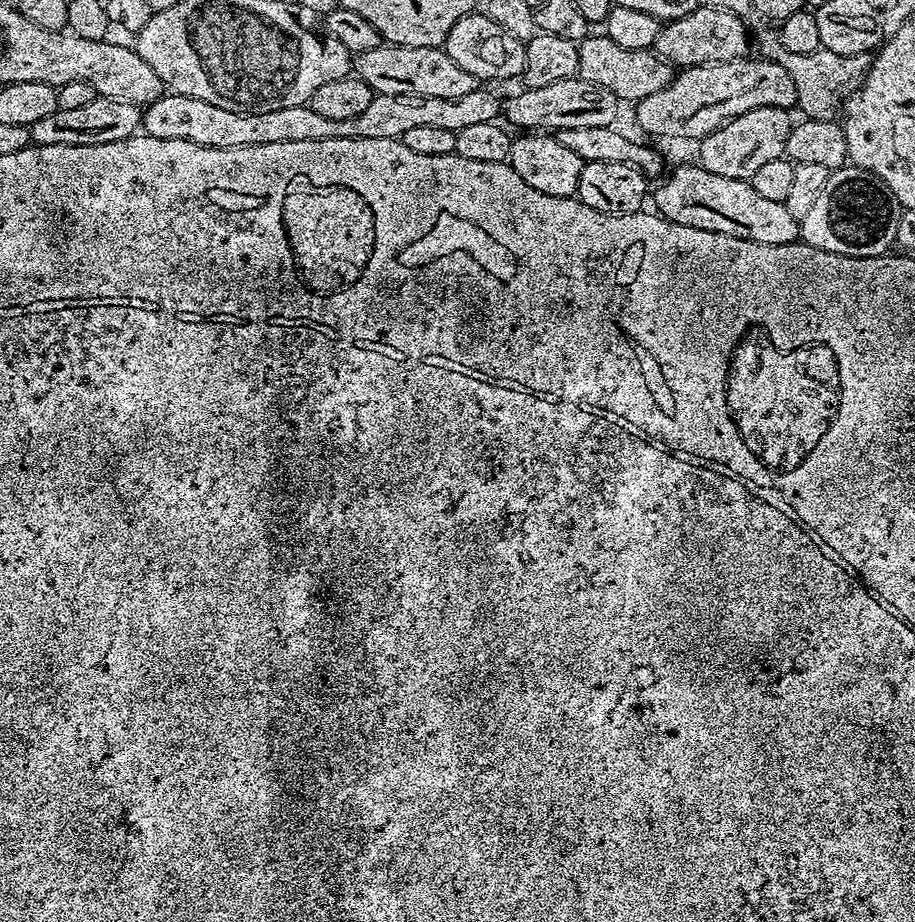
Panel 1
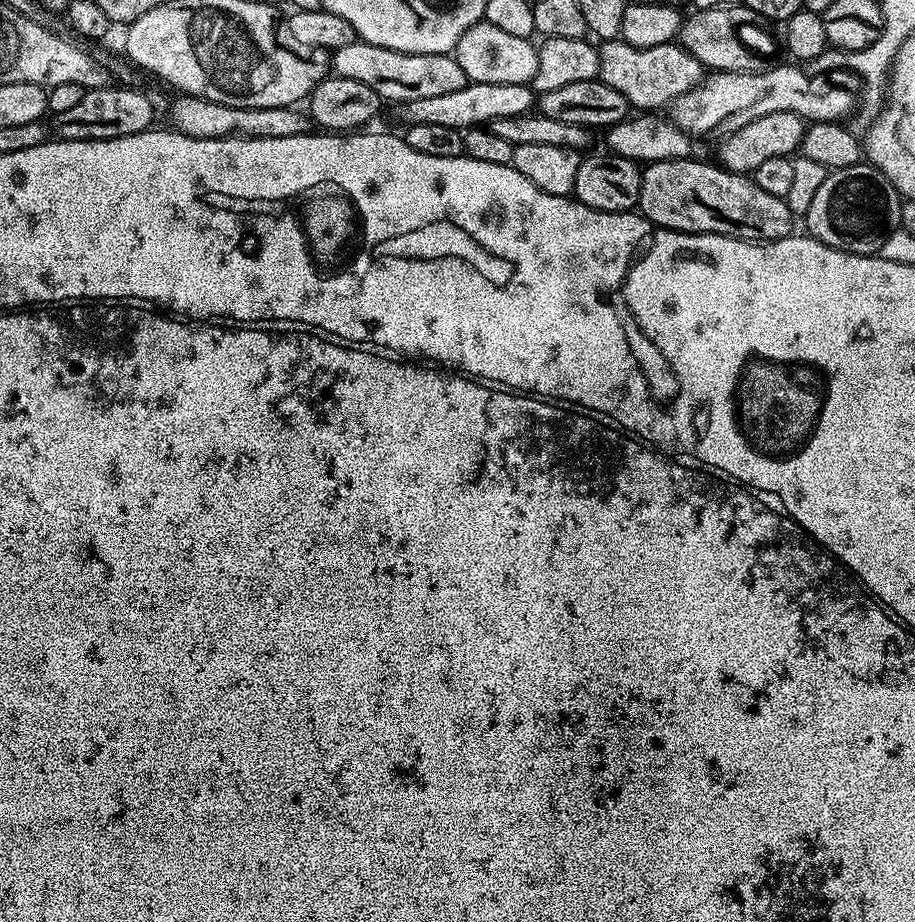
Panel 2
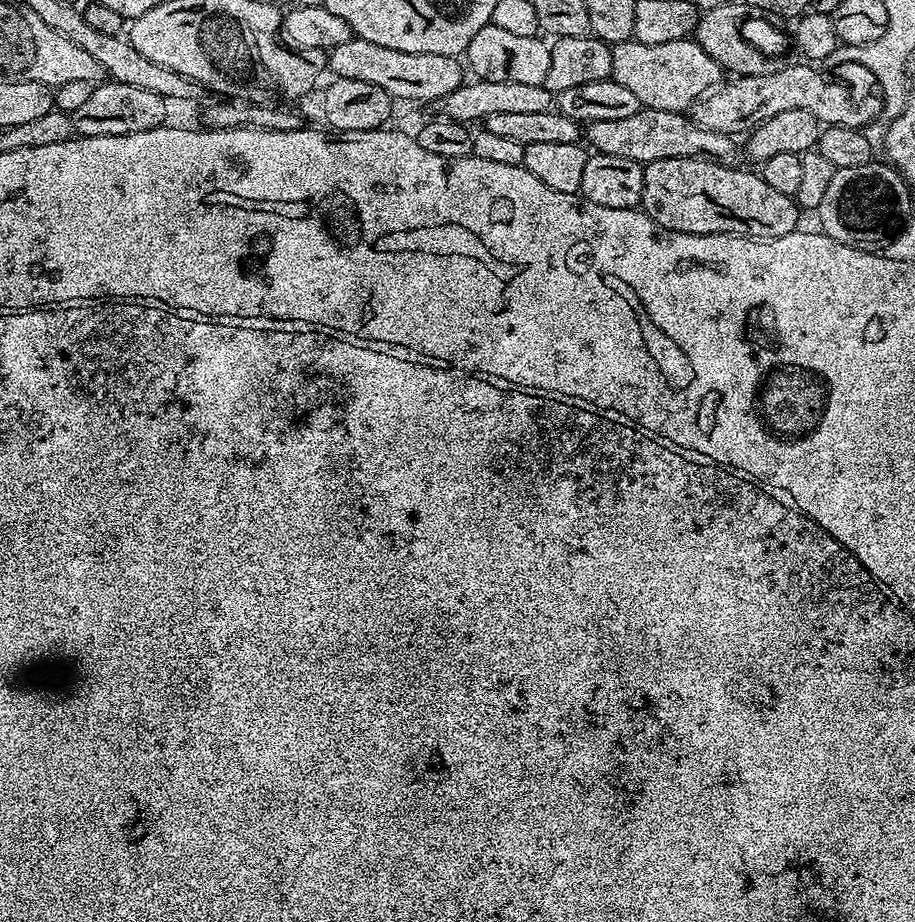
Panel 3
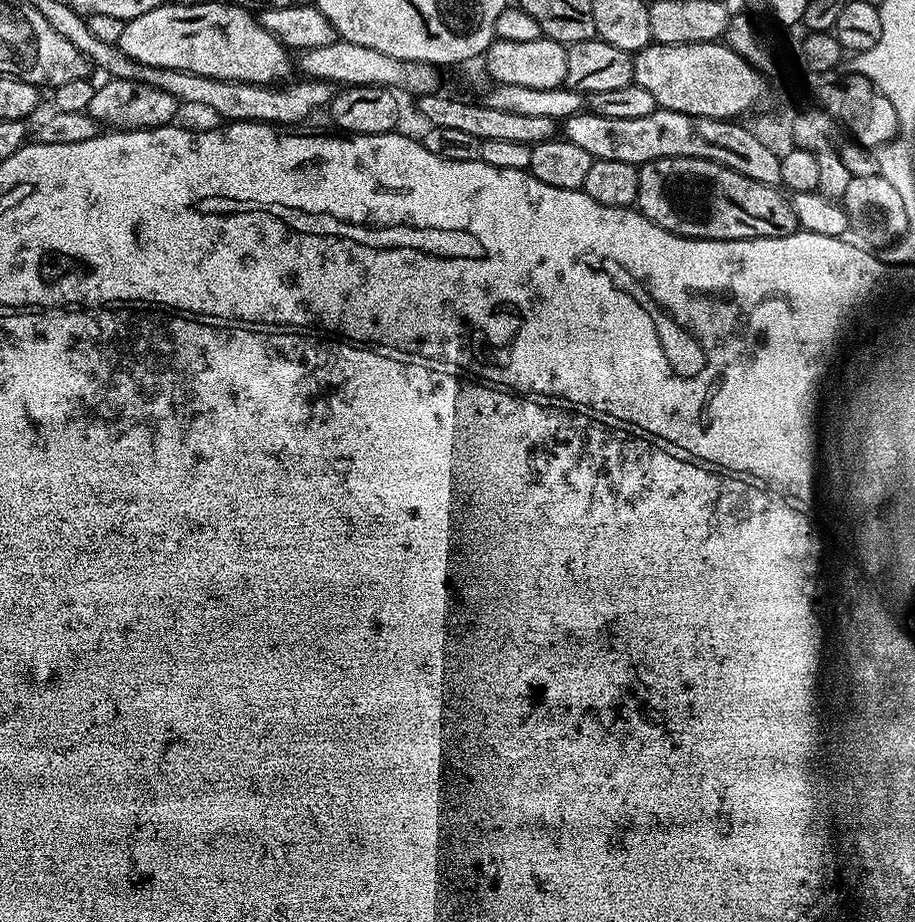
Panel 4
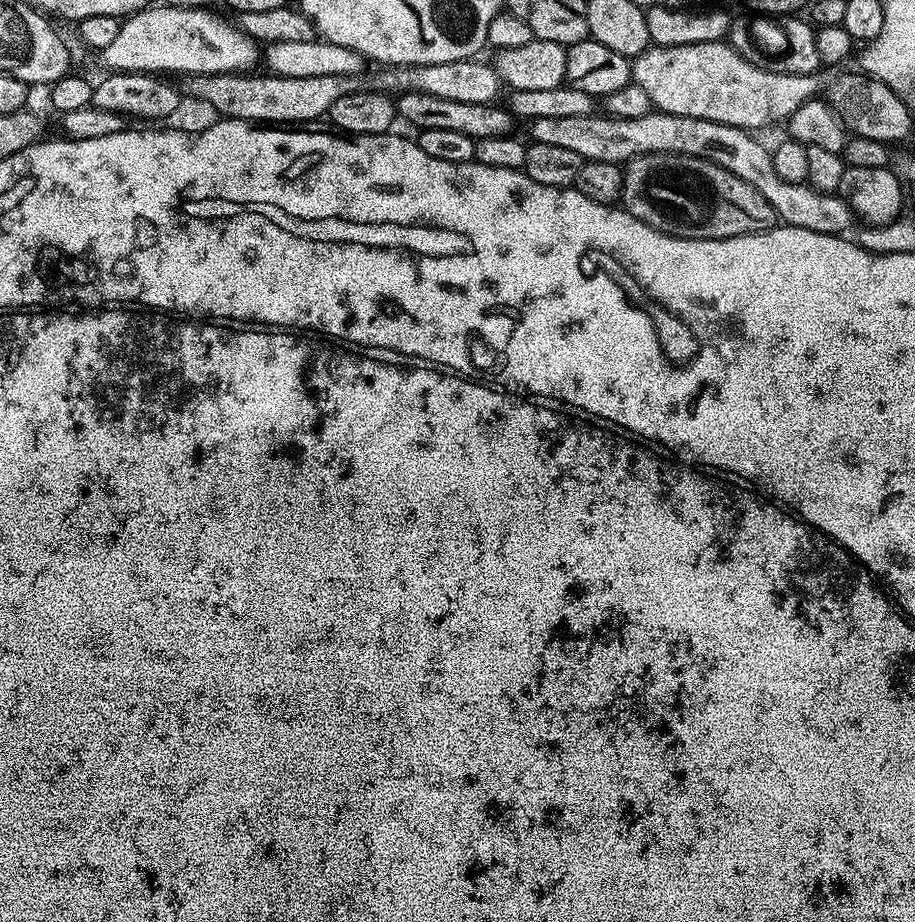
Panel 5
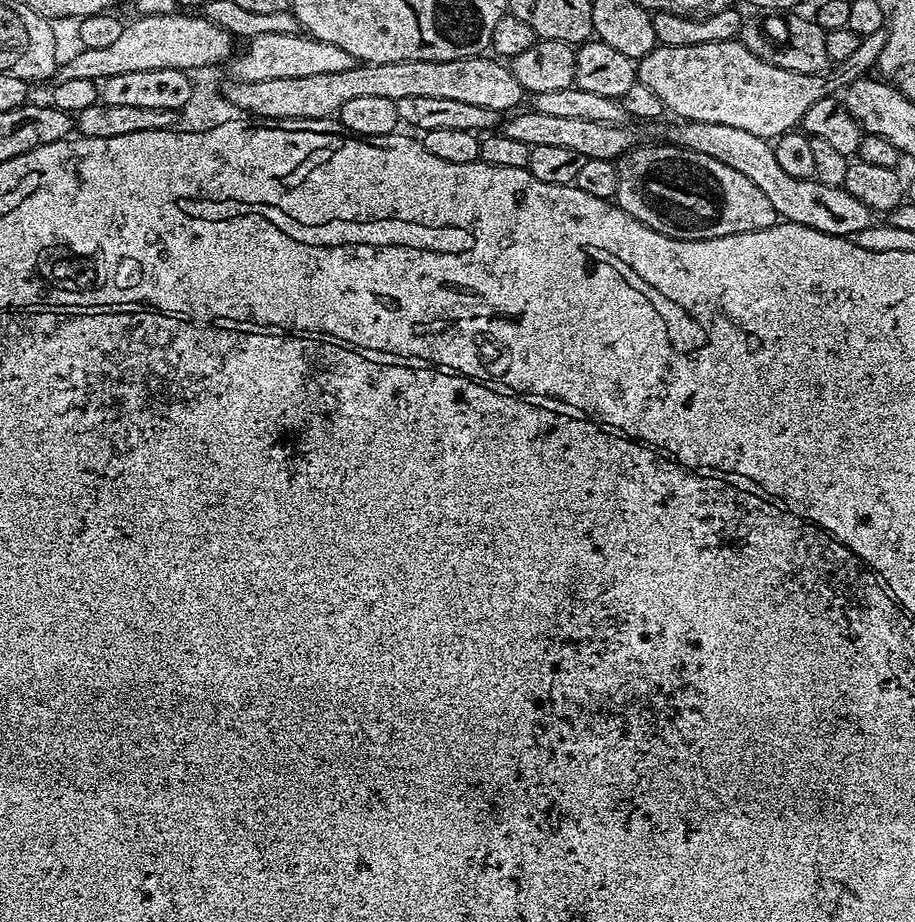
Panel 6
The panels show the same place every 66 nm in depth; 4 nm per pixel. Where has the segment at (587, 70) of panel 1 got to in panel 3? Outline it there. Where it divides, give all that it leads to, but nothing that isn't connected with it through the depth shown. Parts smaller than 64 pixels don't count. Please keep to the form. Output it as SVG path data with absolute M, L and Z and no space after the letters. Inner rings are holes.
M635 38L611 45L612 74L645 108L683 113L691 109L701 96L721 83L722 69L690 38L674 42L640 44Z

